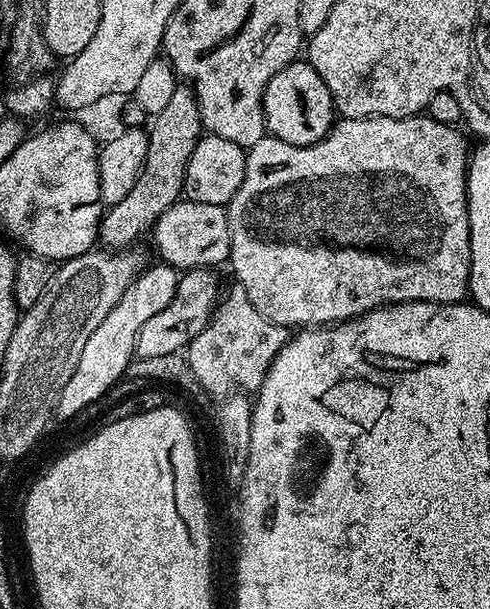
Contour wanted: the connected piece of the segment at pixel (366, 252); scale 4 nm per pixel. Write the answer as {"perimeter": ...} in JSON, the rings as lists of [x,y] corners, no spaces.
{"perimeter":[[[415,115],[413,117],[348,117],[335,120],[330,133],[324,139],[320,139],[315,145],[293,145],[284,143],[280,139],[269,135],[262,137],[260,143],[256,143],[249,149],[246,155],[246,166],[244,167],[244,179],[240,183],[240,191],[230,201],[226,210],[228,215],[228,231],[230,232],[230,259],[228,269],[234,272],[233,280],[240,287],[244,287],[248,299],[252,299],[252,307],[277,325],[287,327],[317,327],[319,325],[337,325],[339,321],[351,321],[362,313],[367,313],[380,305],[395,305],[405,301],[435,301],[445,305],[456,305],[467,300],[470,292],[470,224],[466,214],[466,170],[470,164],[471,150],[466,149],[466,141],[462,138],[463,130],[453,125],[445,125],[437,122],[427,115]]]}

